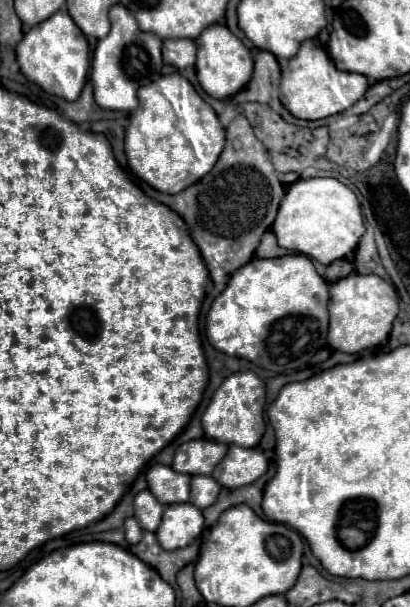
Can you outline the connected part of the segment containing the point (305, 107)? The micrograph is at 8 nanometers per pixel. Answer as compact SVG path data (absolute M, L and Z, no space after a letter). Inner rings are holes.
M310 40L302 42L302 50L298 50L298 54L282 70L280 102L292 116L300 120L320 120L348 110L354 102L358 102L366 94L366 90L368 90L366 76L338 70L330 60L330 56L326 54L326 50L314 44L314 40Z

